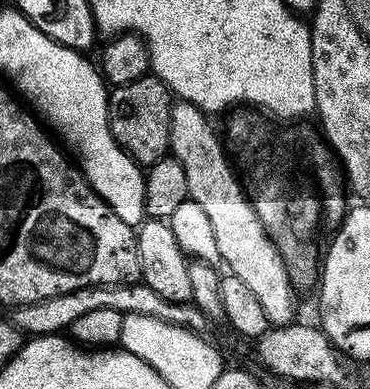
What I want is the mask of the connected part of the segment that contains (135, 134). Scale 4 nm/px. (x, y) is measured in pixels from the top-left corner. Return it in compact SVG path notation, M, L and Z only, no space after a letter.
M139 80L109 91L107 120L119 147L142 168L149 168L164 157L170 148L170 108L172 91L159 80Z

